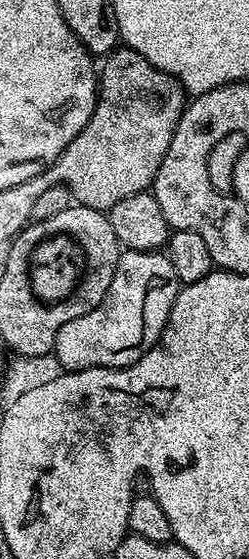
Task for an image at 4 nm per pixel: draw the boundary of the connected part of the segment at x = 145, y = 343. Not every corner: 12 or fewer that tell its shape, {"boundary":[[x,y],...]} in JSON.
{"boundary":[[121,251],[97,308],[58,330],[64,372],[136,364],[181,290],[163,251]]}

